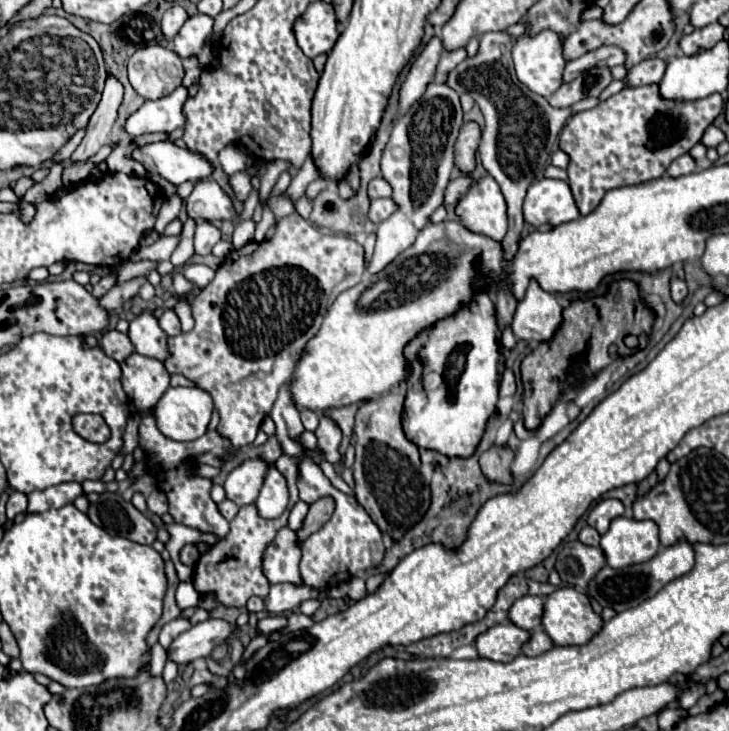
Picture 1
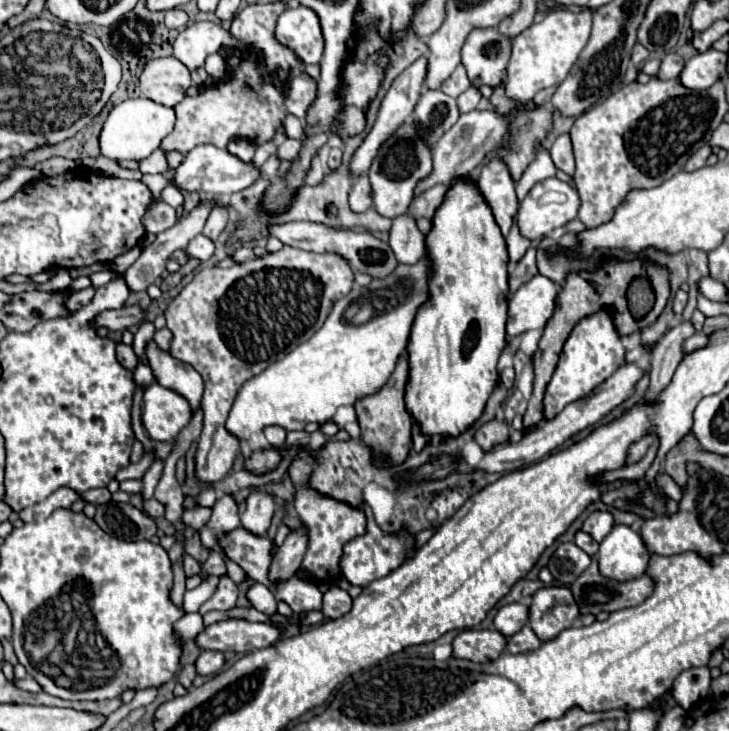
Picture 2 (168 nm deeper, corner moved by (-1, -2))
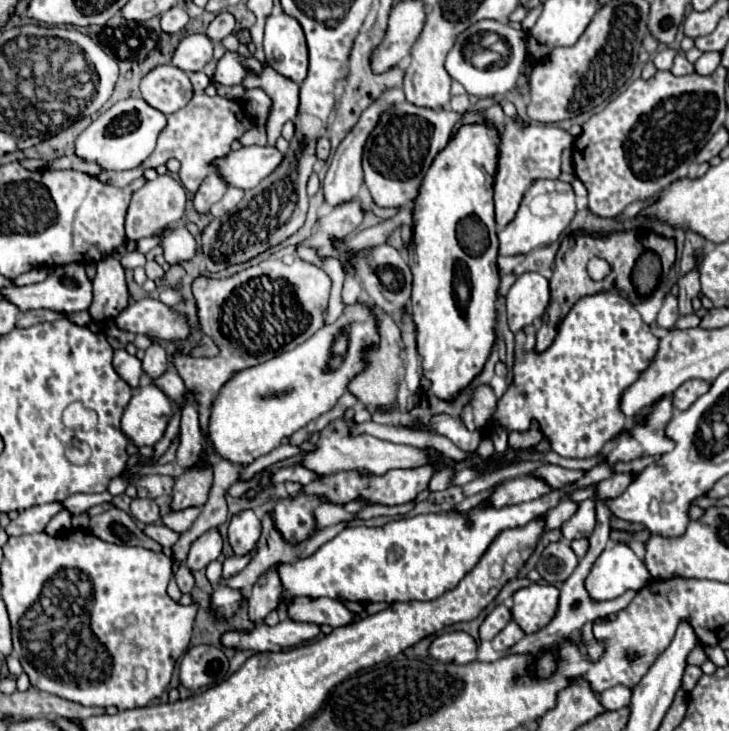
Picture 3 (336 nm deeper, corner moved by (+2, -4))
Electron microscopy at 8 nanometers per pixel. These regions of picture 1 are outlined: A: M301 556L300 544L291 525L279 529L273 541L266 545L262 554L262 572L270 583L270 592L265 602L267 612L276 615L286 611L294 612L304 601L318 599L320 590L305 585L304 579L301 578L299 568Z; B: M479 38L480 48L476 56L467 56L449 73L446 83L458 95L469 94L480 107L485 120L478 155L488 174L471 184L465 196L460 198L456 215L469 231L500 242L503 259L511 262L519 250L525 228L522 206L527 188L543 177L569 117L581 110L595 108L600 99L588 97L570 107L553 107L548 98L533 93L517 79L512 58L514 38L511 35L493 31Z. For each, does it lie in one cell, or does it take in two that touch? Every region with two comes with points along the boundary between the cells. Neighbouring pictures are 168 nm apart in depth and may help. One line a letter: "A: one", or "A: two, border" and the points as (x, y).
A: two, border (270, 585), (275, 583), (295, 584), (298, 587), (303, 585)
B: two, border (487, 174), (497, 183), (506, 202), (507, 230), (501, 241)

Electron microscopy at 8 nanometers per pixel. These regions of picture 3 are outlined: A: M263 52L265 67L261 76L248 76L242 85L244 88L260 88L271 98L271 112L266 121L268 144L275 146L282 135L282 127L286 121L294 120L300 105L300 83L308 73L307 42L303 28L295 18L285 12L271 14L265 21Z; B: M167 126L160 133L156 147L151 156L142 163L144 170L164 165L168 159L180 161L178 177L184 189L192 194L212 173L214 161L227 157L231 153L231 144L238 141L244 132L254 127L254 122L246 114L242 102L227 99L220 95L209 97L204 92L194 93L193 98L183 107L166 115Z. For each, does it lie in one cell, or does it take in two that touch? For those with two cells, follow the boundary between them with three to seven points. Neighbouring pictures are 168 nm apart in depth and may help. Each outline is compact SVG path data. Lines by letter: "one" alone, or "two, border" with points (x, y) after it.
A: two, border (265, 66), (268, 65), (274, 68), (299, 84)
B: one

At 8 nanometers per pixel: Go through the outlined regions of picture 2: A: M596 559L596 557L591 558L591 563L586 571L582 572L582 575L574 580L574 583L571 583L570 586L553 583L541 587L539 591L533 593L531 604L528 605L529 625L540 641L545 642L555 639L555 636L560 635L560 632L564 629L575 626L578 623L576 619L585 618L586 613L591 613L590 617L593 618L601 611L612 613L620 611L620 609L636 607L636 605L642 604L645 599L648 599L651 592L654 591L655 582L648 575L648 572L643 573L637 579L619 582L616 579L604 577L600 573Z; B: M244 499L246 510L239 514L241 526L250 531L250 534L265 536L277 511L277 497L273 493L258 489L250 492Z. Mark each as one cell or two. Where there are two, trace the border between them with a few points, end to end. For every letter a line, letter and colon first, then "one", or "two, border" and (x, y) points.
A: two, border (569, 586), (574, 602), (578, 607), (578, 613), (582, 617)
B: one

